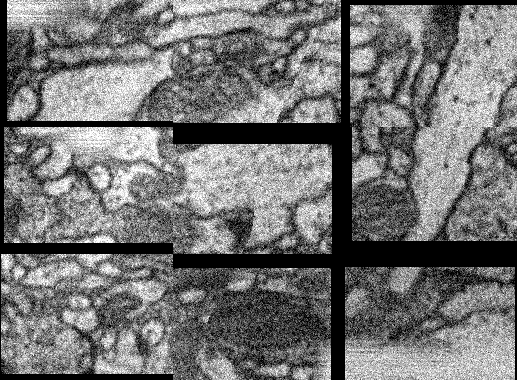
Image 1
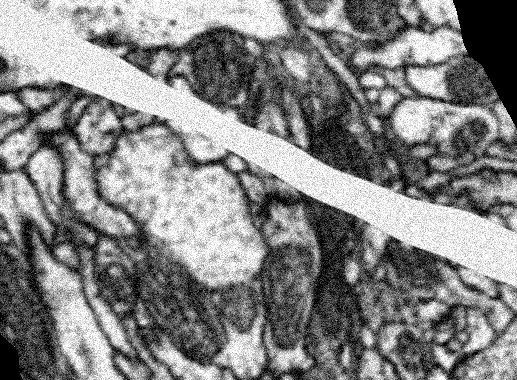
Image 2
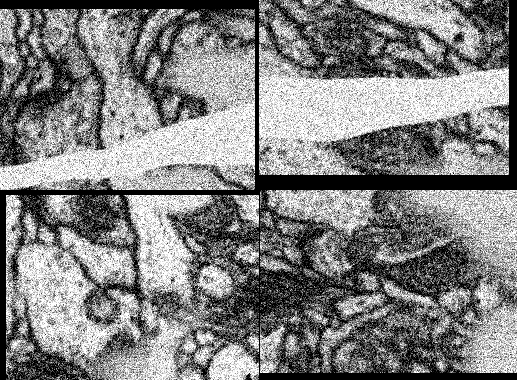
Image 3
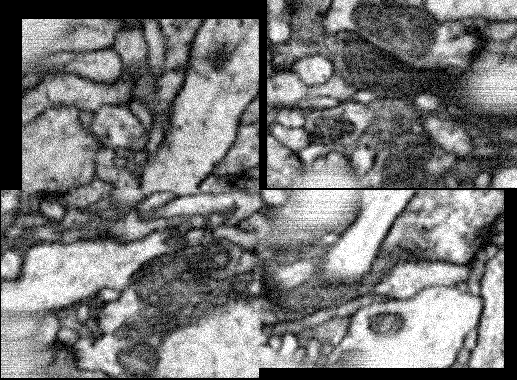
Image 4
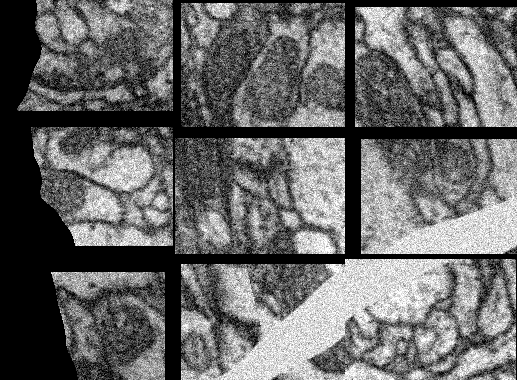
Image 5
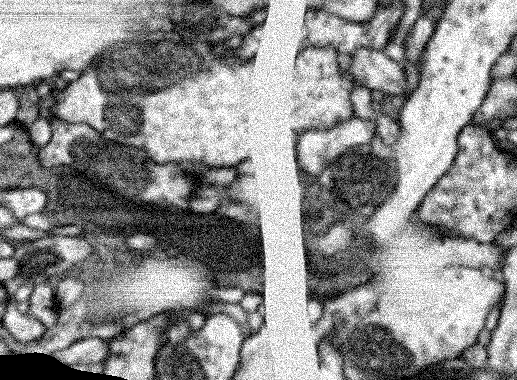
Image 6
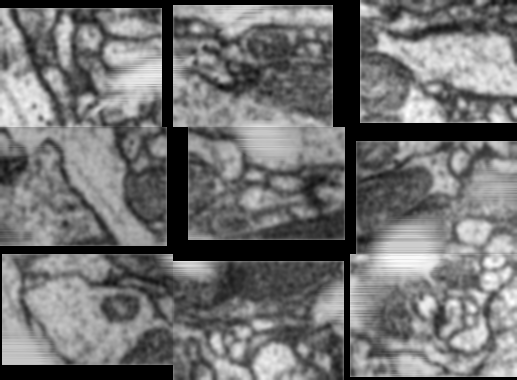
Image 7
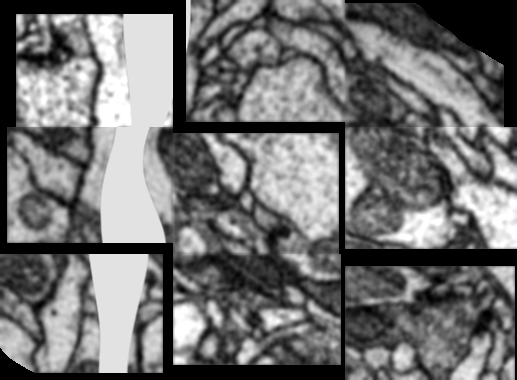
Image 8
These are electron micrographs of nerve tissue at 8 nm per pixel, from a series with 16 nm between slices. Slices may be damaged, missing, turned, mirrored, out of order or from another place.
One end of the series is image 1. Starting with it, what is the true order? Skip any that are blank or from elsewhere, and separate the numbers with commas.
1, 6, 7, 4, 2, 5, 8, 3

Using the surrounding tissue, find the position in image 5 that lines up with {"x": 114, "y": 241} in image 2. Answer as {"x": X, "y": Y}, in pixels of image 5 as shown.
{"x": 441, "y": 199}

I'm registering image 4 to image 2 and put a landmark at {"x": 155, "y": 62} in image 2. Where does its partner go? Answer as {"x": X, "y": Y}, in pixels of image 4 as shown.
{"x": 129, "y": 177}

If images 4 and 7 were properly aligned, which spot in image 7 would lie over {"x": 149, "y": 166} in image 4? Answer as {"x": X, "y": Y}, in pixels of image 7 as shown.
{"x": 108, "y": 127}

